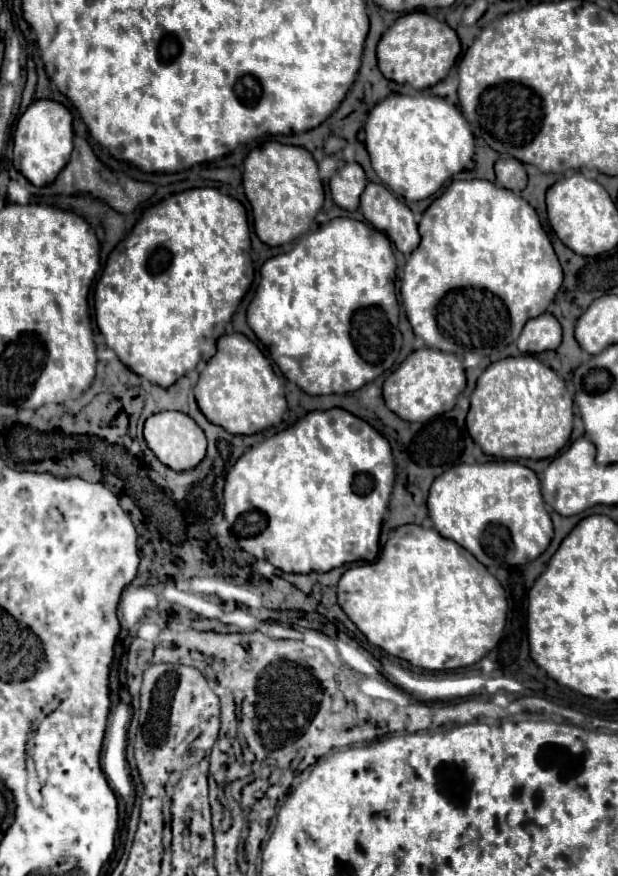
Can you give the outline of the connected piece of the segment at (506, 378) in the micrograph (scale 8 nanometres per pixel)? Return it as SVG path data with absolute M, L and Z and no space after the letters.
M532 355L492 363L470 395L466 427L486 455L502 459L548 459L568 443L572 433L572 397L562 377Z

